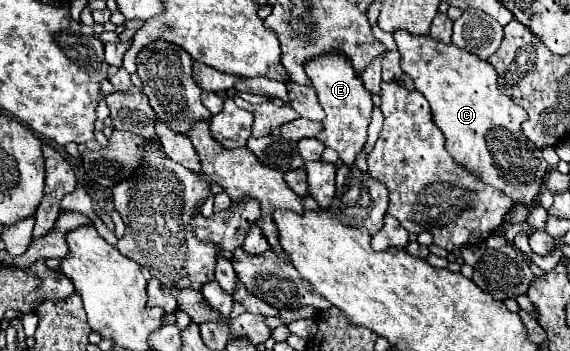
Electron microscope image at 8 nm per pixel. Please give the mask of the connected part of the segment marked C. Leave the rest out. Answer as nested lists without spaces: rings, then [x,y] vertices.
[[[395,31],[395,43],[401,53],[401,69],[429,101],[433,119],[445,135],[445,147],[455,161],[479,173],[485,183],[507,191],[515,203],[533,203],[549,165],[541,151],[527,137],[521,137],[521,123],[527,119],[527,113],[497,89],[495,67],[431,35]]]

